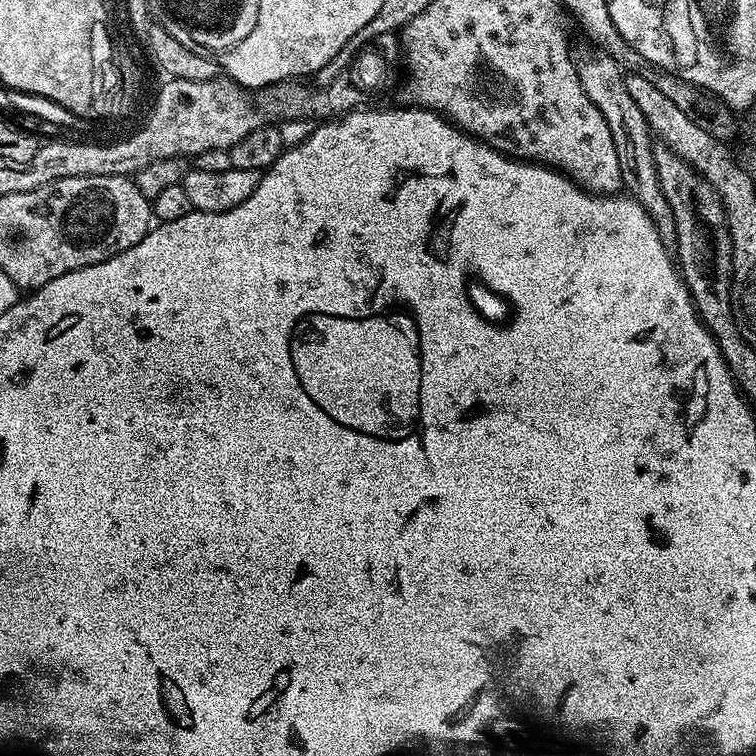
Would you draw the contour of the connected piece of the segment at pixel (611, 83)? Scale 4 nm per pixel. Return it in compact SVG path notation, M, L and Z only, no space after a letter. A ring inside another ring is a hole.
M591 50L578 56L576 69L580 78L582 90L586 96L598 106L602 118L610 126L610 138L614 138L614 150L618 150L618 166L622 170L621 185L626 189L627 195L632 196L646 210L646 214L654 222L658 234L666 242L675 241L676 223L674 214L662 194L662 186L658 182L658 172L654 166L652 149L654 137L648 128L642 110L638 110L634 98L630 98L630 90L626 90L625 73L610 58L610 54L599 50Z

